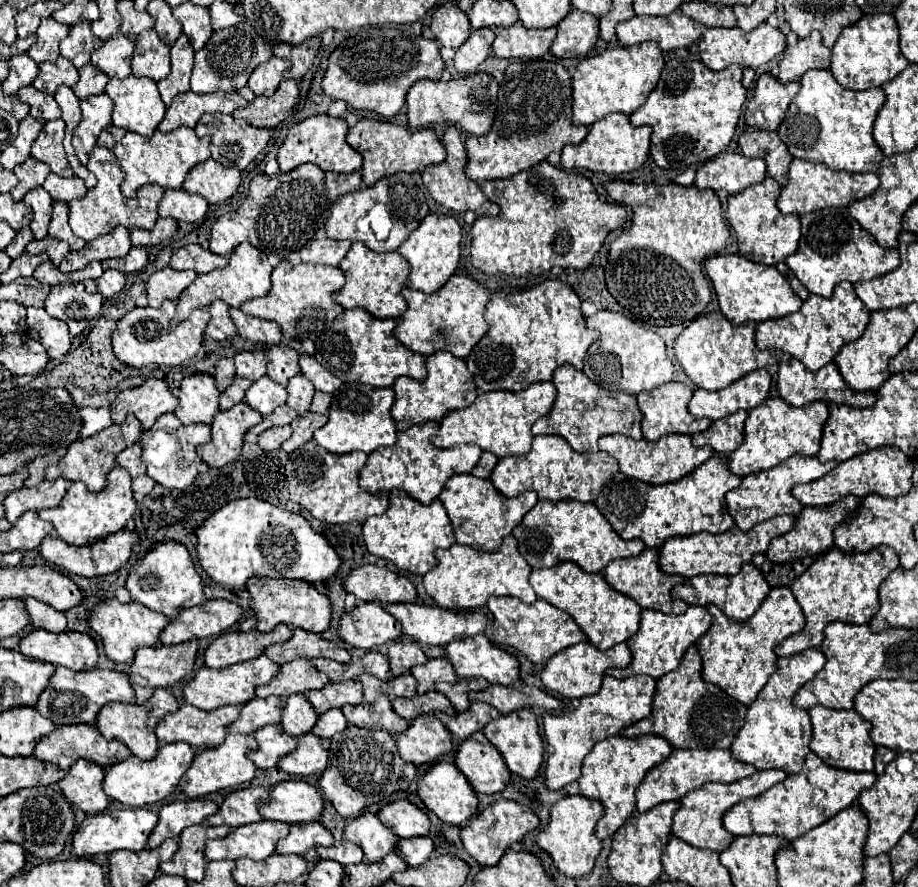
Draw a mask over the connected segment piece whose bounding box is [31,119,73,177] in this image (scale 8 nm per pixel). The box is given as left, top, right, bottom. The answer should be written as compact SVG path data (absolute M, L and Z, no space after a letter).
M63 119L47 121L43 131L39 133L39 137L35 139L35 143L31 147L31 155L41 159L43 163L47 163L53 173L57 173L61 177L71 177L73 171L71 171L65 151L63 151L63 135L65 135Z

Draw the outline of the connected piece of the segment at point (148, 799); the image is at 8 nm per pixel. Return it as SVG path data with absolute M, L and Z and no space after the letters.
M187 743L163 745L157 757L151 761L141 761L139 757L129 755L125 761L115 763L105 769L103 791L109 799L115 799L127 807L143 807L143 805L163 801L175 793L175 787L179 785L179 779L183 777L183 773L189 769L193 755L195 755L195 749L189 747Z

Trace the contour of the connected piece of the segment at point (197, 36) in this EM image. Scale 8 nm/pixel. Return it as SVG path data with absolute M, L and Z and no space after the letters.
M185 1L177 7L173 7L173 15L181 21L183 33L189 37L193 49L199 51L201 47L205 47L205 43L209 41L209 37L213 33L211 15L209 15L207 7L199 7L199 5L193 5L191 1Z

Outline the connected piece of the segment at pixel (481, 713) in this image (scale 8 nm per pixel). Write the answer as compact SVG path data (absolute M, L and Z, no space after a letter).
M471 703L469 709L465 713L455 713L455 715L447 715L447 713L433 713L447 729L453 737L457 739L467 739L473 731L483 729L489 721L497 719L499 713L495 707L489 707L487 703Z

